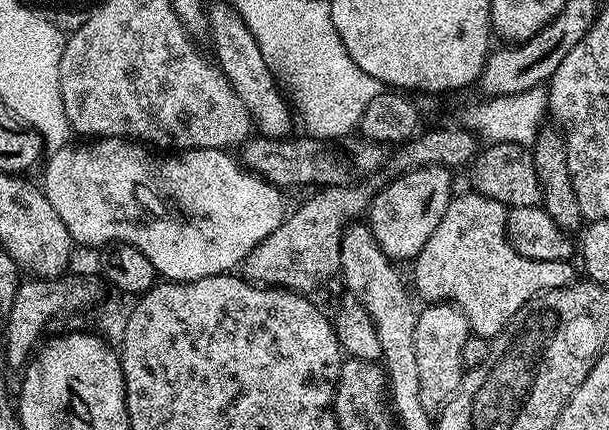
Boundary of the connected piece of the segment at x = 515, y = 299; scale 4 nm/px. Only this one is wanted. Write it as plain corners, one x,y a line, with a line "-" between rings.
478,193
456,194
433,237
413,260
415,287
423,301
450,301
465,313
476,335
494,337
540,291
567,287
576,278
567,261
533,261
516,251
508,234
508,208

